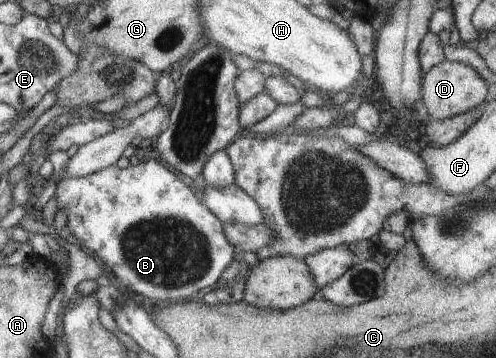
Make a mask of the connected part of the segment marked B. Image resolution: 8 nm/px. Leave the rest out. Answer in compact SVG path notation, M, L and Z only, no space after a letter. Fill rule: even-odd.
M150 159L145 162L139 162L136 166L128 166L127 168L119 168L116 165L110 165L101 171L90 173L85 177L69 177L69 179L60 179L56 185L55 195L52 197L57 201L57 213L63 211L67 215L67 227L71 234L74 235L83 248L90 253L97 254L101 261L104 261L111 269L111 272L117 279L120 279L123 289L127 289L137 296L144 303L179 303L179 301L189 301L192 298L198 298L200 295L213 287L223 271L233 263L235 259L235 250L233 245L227 241L223 233L223 222L213 215L197 197L192 186L187 186L173 171L170 171L160 161Z

